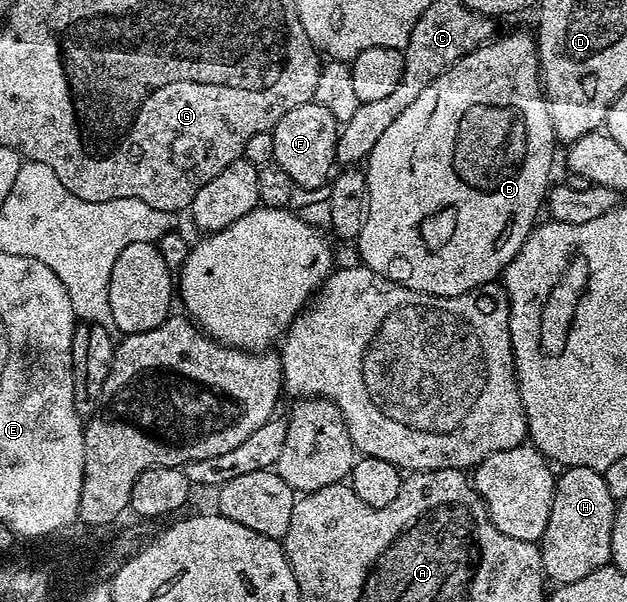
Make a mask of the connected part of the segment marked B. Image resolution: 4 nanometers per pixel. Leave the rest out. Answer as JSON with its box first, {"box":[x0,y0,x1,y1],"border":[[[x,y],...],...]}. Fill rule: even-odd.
{"box":[359,31,558,297],"border":[[[516,31],[513,35],[493,38],[468,55],[464,55],[442,77],[438,77],[422,94],[394,117],[394,122],[378,137],[374,149],[370,149],[366,160],[364,180],[368,186],[368,211],[364,215],[364,224],[360,230],[359,262],[374,273],[386,277],[391,283],[402,285],[406,289],[421,291],[423,295],[438,297],[458,297],[467,291],[473,291],[486,284],[499,280],[504,270],[514,261],[518,249],[526,241],[533,227],[537,226],[536,214],[542,211],[546,196],[550,190],[548,174],[552,171],[552,154],[558,148],[554,125],[550,121],[548,100],[544,97],[544,88],[540,82],[540,59],[536,56],[536,40],[531,34]]]}

